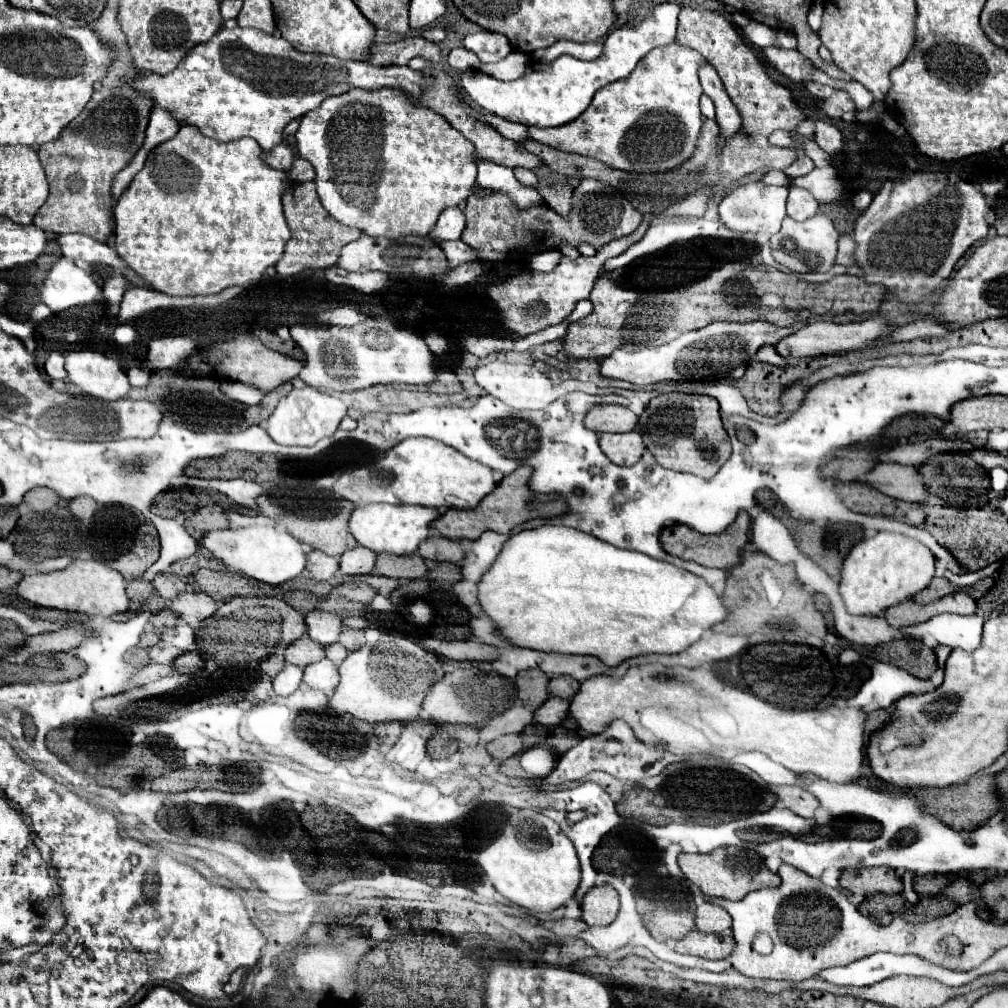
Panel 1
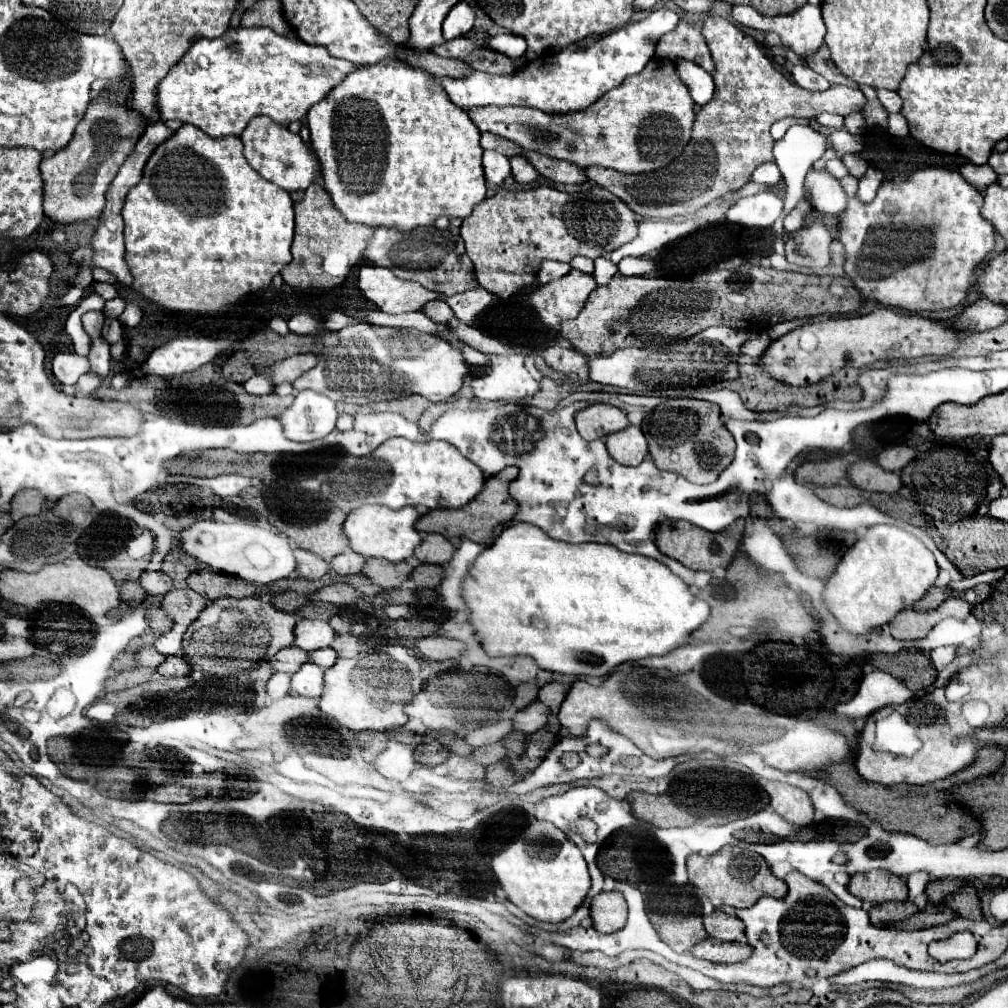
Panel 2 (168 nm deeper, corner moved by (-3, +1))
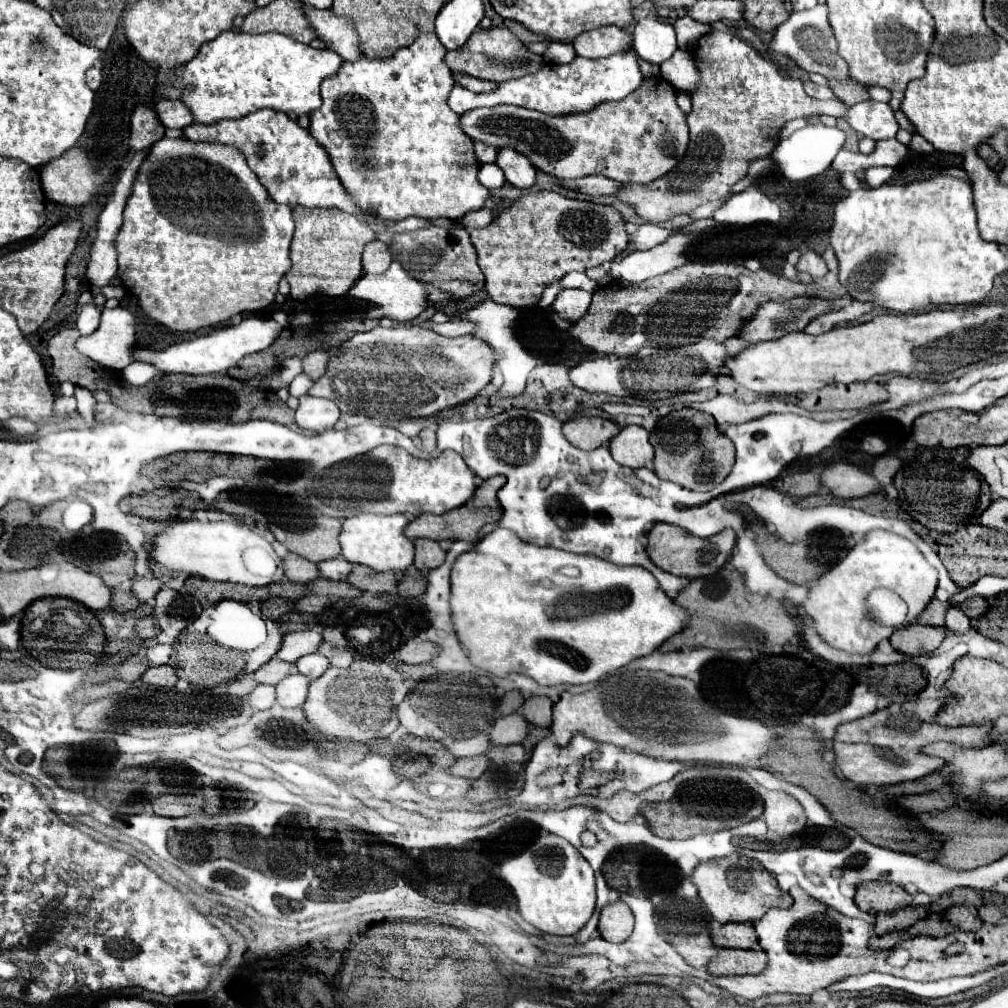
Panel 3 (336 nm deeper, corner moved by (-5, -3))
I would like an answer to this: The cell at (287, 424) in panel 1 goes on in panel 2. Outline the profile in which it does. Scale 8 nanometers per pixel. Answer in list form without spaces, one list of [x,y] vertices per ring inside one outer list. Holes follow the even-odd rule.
[[[301,391],[293,405],[283,413],[281,423],[291,441],[323,439],[335,429],[337,407],[323,393]]]

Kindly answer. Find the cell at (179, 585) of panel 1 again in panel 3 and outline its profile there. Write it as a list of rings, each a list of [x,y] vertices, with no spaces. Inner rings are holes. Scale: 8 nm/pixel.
[[[145,575],[145,577],[139,577],[133,581],[131,591],[137,595],[139,601],[151,601],[159,593],[161,587],[163,587],[161,579],[157,579],[153,575]]]

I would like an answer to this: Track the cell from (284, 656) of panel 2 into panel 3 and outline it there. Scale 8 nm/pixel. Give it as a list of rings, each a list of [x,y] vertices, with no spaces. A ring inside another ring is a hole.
[[[271,659],[269,663],[265,663],[259,671],[253,673],[253,677],[259,681],[259,683],[265,683],[265,685],[277,685],[281,683],[287,675],[291,675],[295,669],[293,663],[287,663],[287,661],[281,661],[281,659]]]

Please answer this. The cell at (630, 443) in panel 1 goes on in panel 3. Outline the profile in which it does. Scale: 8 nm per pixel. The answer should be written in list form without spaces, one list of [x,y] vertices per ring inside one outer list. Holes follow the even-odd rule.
[[[627,425],[617,437],[611,439],[609,451],[619,465],[625,467],[645,467],[653,459],[653,447],[649,443],[649,433],[639,425]]]

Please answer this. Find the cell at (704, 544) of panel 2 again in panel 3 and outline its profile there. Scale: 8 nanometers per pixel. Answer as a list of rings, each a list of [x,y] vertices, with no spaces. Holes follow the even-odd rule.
[[[657,523],[647,537],[649,537],[647,553],[657,563],[657,567],[683,577],[707,577],[717,573],[729,561],[737,541],[737,533],[733,529],[725,529],[709,539],[703,539],[683,531],[677,525],[667,525],[667,523]]]

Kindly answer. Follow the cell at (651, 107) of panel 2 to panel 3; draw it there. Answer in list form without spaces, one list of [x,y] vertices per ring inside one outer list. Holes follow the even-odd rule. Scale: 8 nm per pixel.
[[[661,75],[643,79],[643,85],[635,89],[631,95],[627,95],[625,99],[601,103],[587,113],[547,115],[541,111],[515,107],[515,105],[495,105],[495,107],[481,107],[463,113],[461,123],[463,123],[463,131],[473,141],[483,141],[487,145],[493,145],[495,149],[511,147],[523,153],[537,169],[561,179],[603,175],[619,183],[649,183],[653,179],[663,177],[667,171],[671,171],[679,163],[679,159],[683,159],[689,143],[687,115],[677,105],[677,89]]]

